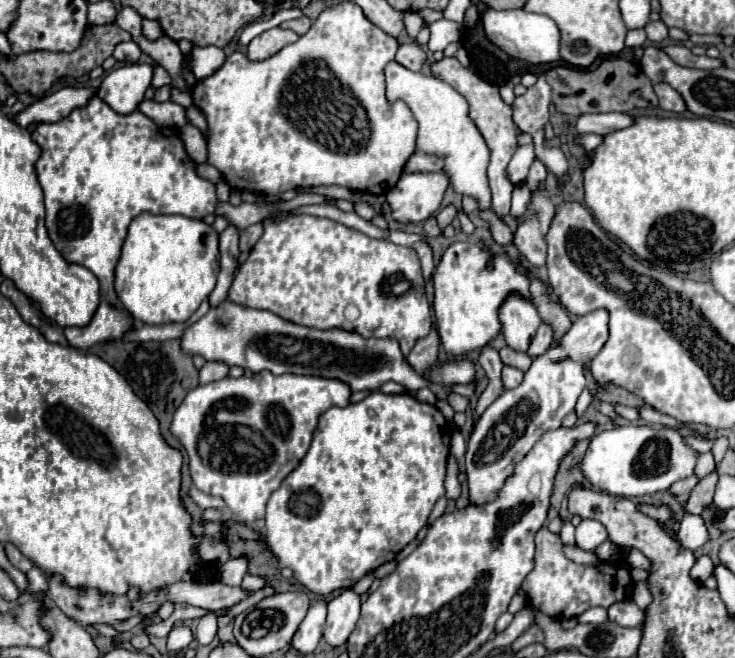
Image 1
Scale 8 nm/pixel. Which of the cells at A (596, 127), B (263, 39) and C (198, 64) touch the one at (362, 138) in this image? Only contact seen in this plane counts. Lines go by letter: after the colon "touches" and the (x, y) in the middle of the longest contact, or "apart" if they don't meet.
A: apart
B: touches (271, 55)
C: touches (214, 72)

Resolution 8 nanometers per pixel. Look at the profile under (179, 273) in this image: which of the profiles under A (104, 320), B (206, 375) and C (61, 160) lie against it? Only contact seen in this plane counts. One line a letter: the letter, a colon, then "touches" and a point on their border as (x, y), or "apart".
A: touches (128, 313)
B: apart
C: touches (125, 237)

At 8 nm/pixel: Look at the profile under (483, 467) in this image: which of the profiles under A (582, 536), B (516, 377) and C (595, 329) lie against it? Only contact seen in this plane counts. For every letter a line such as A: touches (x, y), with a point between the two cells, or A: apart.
A: apart
B: touches (520, 382)
C: touches (567, 360)

